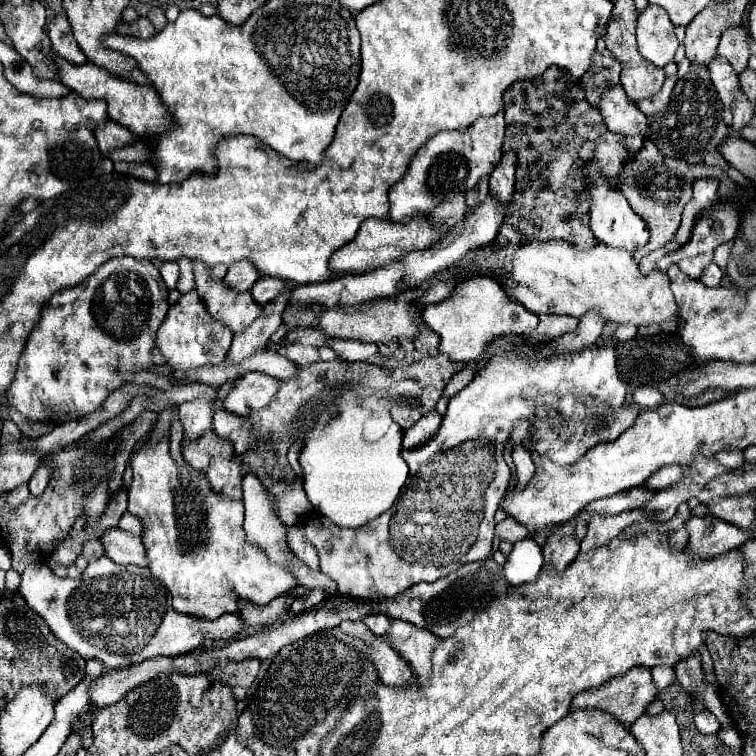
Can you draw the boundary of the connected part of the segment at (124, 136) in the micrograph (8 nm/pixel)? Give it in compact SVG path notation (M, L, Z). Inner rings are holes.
M114 121L98 123L98 125L94 125L92 131L94 131L94 137L100 145L102 155L106 155L110 149L118 149L122 145L134 143L134 135L130 133L130 129L122 127L120 123L114 123Z

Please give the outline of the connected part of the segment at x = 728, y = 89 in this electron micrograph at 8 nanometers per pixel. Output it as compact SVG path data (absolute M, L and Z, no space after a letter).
M714 57L708 63L708 71L710 71L710 79L712 79L722 103L726 107L730 107L732 97L734 97L734 89L738 87L738 75L734 73L732 65L722 57Z

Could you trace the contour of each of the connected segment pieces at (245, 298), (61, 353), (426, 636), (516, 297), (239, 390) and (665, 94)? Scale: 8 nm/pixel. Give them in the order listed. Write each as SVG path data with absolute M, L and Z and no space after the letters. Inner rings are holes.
M192 259L192 265L196 291L214 319L224 321L236 333L246 329L258 317L260 307L254 303L248 291L238 293L230 289L222 279L214 279L208 267L198 259Z
M116 257L116 259L108 259L104 265L98 267L98 271L94 275L90 275L88 279L84 279L82 283L74 285L74 287L68 287L68 289L62 289L58 293L54 293L46 305L42 307L42 313L40 313L40 319L38 323L34 325L28 341L26 341L26 347L20 355L20 361L18 361L18 369L16 369L16 377L14 377L14 383L8 387L6 391L6 397L8 397L8 405L18 409L26 419L30 421L42 421L42 423L48 423L48 425L62 425L66 421L72 421L72 419L80 419L92 411L98 411L102 409L104 401L108 399L108 395L116 389L120 389L124 383L132 383L134 381L134 375L140 373L140 371L156 371L156 365L152 363L152 349L156 345L156 331L158 327L162 325L164 317L168 313L168 289L160 277L160 271L146 259L134 259L134 257ZM112 273L120 273L120 283L114 283L116 287L108 287L108 313L106 313L106 301L104 301L104 283L106 279L110 279Z
M392 619L388 635L390 637L390 647L404 657L416 669L418 677L428 677L430 675L430 657L434 651L434 645L440 641L434 637L434 633L426 629L418 629L406 621Z
M530 239L516 247L510 273L504 273L504 263L506 247L492 243L474 255L474 269L468 269L468 279L472 275L488 275L498 279L512 301L524 305L536 315L554 313L582 317L594 307L598 313L602 313L602 317L606 317L606 321L614 321L618 325L664 323L678 317L668 275L658 271L642 275L628 251L612 249L602 243L590 249L578 249L568 241Z
M246 373L246 377L240 377L234 387L228 391L224 399L224 411L248 417L250 411L262 409L270 403L270 399L276 395L280 381L264 375L264 373Z
M676 75L666 77L666 81L664 81L662 89L660 89L656 95L652 95L652 97L640 100L636 103L636 105L638 105L638 109L640 109L644 115L648 115L648 117L654 117L654 115L662 113L662 111L666 109L668 101L670 101L670 93L672 93L672 89L674 89L676 79L678 79Z

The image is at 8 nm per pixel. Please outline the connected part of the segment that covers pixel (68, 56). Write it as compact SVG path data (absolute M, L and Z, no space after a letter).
M58 13L50 25L48 25L48 35L52 41L52 49L54 53L58 53L62 59L74 63L74 65L84 65L88 59L86 55L80 51L74 35L72 35L72 27L68 23L68 17L64 13Z

